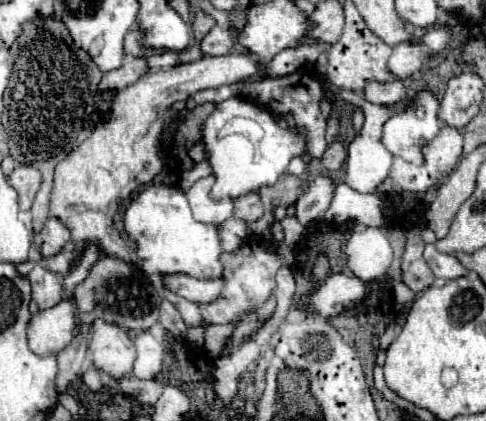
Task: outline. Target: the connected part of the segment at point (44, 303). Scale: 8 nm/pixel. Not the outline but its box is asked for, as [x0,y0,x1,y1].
[32,272,62,310]

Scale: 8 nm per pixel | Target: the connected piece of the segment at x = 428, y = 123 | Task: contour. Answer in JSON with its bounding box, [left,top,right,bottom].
[382,90,442,164]

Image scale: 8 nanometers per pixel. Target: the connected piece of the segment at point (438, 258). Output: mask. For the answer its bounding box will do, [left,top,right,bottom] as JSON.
[424,244,466,280]

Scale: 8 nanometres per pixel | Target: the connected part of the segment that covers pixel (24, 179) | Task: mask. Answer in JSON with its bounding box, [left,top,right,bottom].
[8,166,40,210]

